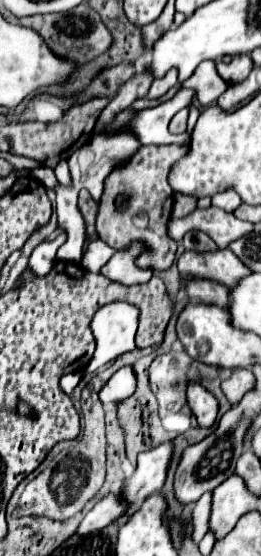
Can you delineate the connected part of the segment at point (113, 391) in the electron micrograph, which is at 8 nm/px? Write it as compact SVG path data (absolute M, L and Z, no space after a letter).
M127 364L127 366L123 366L121 370L117 370L117 372L109 378L107 386L101 388L99 400L101 400L103 404L119 404L119 402L123 402L125 398L133 396L135 390L137 390L137 374L135 374L133 366Z

